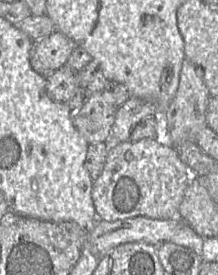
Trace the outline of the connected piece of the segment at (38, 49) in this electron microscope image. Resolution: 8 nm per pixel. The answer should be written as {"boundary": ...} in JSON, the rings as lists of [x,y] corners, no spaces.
{"boundary":[[[55,30],[49,36],[34,41],[30,50],[31,67],[38,74],[48,77],[67,65],[75,46],[73,40]]]}

